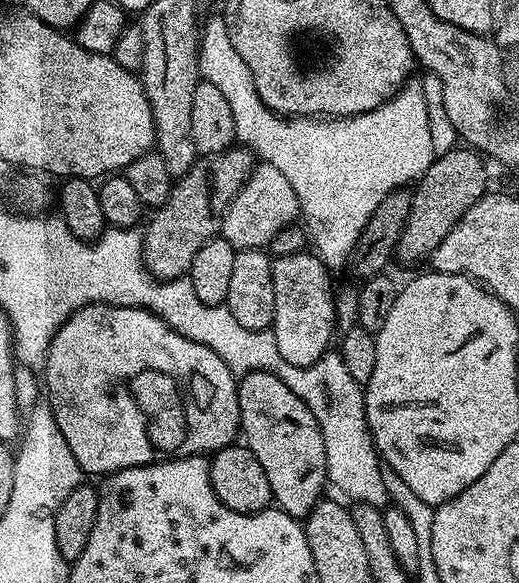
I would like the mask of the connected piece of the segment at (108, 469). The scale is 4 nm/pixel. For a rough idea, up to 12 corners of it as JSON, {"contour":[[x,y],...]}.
{"contour":[[95,304],[46,353],[83,475],[223,450],[228,364]]}

